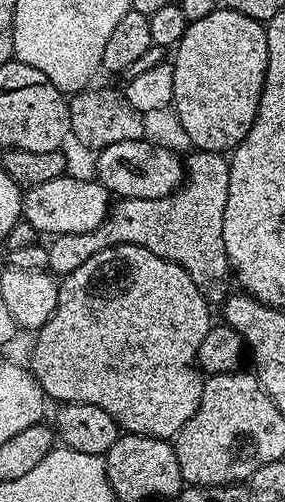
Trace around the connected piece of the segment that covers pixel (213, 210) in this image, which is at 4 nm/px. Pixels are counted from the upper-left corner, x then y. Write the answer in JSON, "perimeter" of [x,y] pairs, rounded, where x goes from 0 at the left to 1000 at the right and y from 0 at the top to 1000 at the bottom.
{"perimeter":[[[674,301],[670,313],[649,319],[649,357],[632,367],[628,376],[604,390],[579,394],[481,394],[477,398],[407,396],[393,404],[386,422],[354,450],[333,458],[312,458],[298,466],[214,466],[189,472],[161,488],[172,506],[172,536],[196,552],[239,550],[270,530],[312,522],[326,506],[354,506],[354,498],[382,498],[396,490],[428,486],[463,486],[495,490],[649,538],[663,554],[705,578],[730,602],[744,608],[779,608],[804,588],[796,564],[814,564],[818,544],[811,524],[789,506],[789,474],[782,472],[782,452],[789,450],[789,402],[804,402],[804,339],[811,329],[800,313],[775,303],[705,303]]]}

